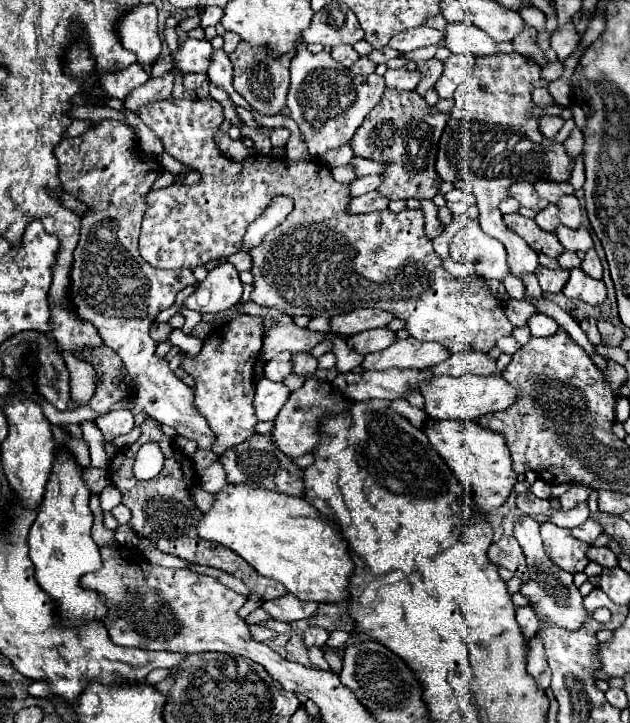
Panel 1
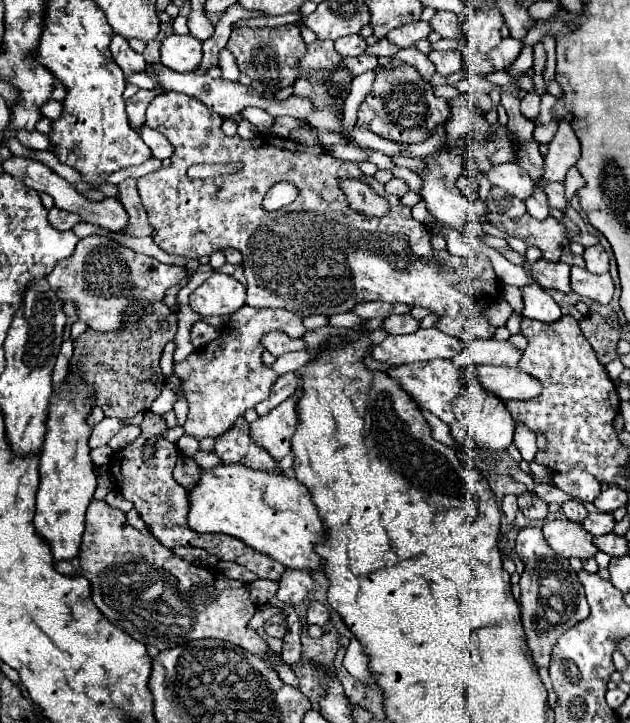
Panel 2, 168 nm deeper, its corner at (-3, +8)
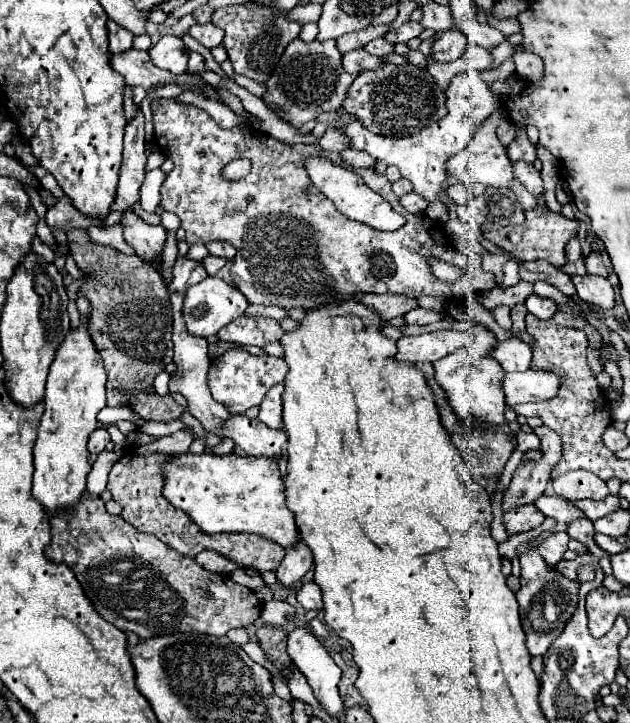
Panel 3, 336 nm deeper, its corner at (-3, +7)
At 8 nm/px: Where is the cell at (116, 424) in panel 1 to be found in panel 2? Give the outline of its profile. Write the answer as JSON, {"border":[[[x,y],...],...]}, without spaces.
{"border":[[[103,418],[103,420],[93,428],[93,434],[91,434],[91,438],[89,438],[89,446],[91,446],[91,448],[105,446],[121,428],[123,428],[123,424],[121,424],[119,418]]]}

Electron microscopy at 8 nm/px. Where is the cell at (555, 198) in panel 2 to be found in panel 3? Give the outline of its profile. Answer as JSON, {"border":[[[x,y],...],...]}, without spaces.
{"border":[[[517,161],[513,163],[513,169],[515,169],[515,177],[529,189],[531,195],[535,197],[543,195],[543,179],[541,179],[541,173],[533,165]]]}

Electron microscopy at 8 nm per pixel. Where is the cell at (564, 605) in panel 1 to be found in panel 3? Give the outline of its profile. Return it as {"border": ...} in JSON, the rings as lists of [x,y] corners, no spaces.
{"border":[[[537,537],[533,545],[525,553],[519,553],[521,561],[521,589],[517,591],[517,601],[521,609],[521,625],[527,635],[527,649],[533,657],[541,657],[547,653],[551,643],[563,633],[563,627],[577,611],[579,591],[577,583],[571,579],[565,579],[555,567],[547,565],[545,559],[539,553],[539,543],[543,537]]]}

